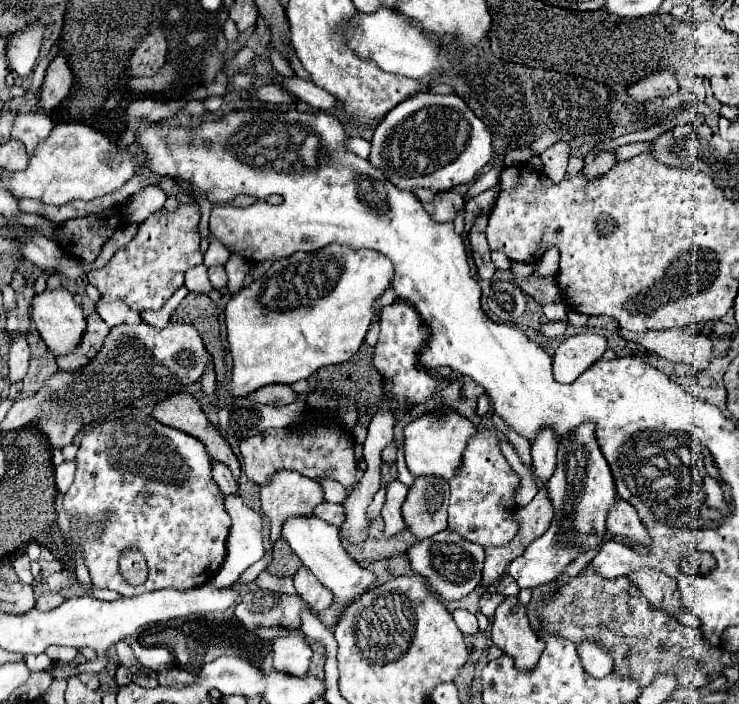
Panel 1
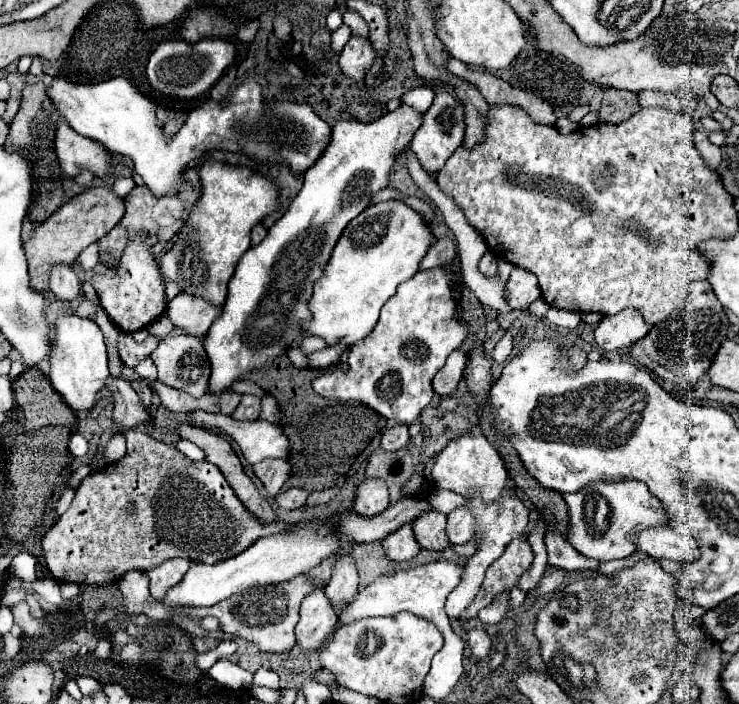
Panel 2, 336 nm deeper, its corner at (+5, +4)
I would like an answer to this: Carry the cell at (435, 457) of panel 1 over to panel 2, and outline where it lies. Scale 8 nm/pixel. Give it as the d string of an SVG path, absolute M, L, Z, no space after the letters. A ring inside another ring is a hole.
M460 432L448 440L440 454L434 456L432 480L436 488L444 488L462 496L480 492L484 502L488 502L500 498L502 488L508 482L508 472L498 450L480 432Z

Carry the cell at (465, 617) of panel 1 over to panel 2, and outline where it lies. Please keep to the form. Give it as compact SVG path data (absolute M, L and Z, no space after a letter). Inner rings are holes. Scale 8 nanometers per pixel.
M470 628L468 630L468 646L476 658L484 658L490 652L492 640L482 628Z

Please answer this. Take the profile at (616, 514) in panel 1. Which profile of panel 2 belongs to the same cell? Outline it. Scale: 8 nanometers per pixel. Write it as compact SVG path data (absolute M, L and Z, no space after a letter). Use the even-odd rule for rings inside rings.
M670 526L646 528L636 536L636 548L656 560L668 558L676 562L692 562L698 558L698 544L694 538L674 532Z

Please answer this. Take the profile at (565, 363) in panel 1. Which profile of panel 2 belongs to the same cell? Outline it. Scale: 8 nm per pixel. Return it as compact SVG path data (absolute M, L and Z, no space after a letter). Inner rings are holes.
M624 310L616 316L604 316L594 330L596 344L604 352L614 352L620 348L628 348L646 336L650 326L646 326L644 318L638 310Z

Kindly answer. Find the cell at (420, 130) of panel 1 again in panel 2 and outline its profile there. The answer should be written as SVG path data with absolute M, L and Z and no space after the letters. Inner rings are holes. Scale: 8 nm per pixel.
M436 92L432 106L422 114L422 126L416 130L410 146L418 156L422 168L430 174L436 174L446 164L446 160L462 146L464 132L466 132L466 122L464 122L462 102L450 92Z

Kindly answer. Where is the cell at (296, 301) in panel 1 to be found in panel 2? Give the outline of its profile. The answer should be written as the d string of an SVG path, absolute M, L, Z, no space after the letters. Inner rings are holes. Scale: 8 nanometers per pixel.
M388 200L376 206L368 206L340 234L330 254L330 260L324 266L322 276L314 282L314 292L308 302L308 310L312 312L312 318L300 322L300 330L308 336L322 338L326 346L344 344L346 348L350 348L356 342L364 340L374 330L380 308L396 292L398 284L402 284L406 278L412 278L418 272L418 264L428 252L428 248L432 246L432 242L434 242L434 236L430 228L424 224L422 216L414 212L410 206L406 206L404 202Z

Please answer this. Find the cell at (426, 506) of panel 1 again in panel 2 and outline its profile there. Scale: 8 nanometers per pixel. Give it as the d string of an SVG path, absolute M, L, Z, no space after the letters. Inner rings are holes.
M432 508L426 510L414 520L414 536L422 548L436 552L448 548L450 542L446 536L446 516Z

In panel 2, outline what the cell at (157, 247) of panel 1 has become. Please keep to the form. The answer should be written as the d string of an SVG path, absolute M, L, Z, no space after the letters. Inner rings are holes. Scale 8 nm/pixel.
M138 234L136 238L132 238L122 252L120 266L116 270L98 270L92 278L92 286L98 294L100 306L106 310L110 320L124 332L136 332L150 326L166 310L168 300L164 292L164 280L158 262L150 250L148 234Z

